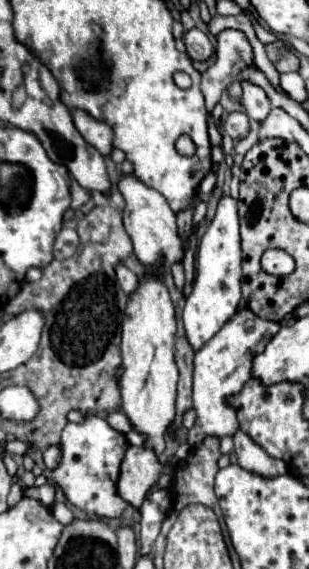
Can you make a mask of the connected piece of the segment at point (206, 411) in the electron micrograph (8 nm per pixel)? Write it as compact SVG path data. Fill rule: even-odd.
M249 307L239 309L197 353L193 369L193 409L197 413L195 427L189 431L189 445L199 445L207 435L225 437L235 435L239 429L233 407L229 407L229 395L241 391L249 381L249 359L279 331L279 323L257 317Z

